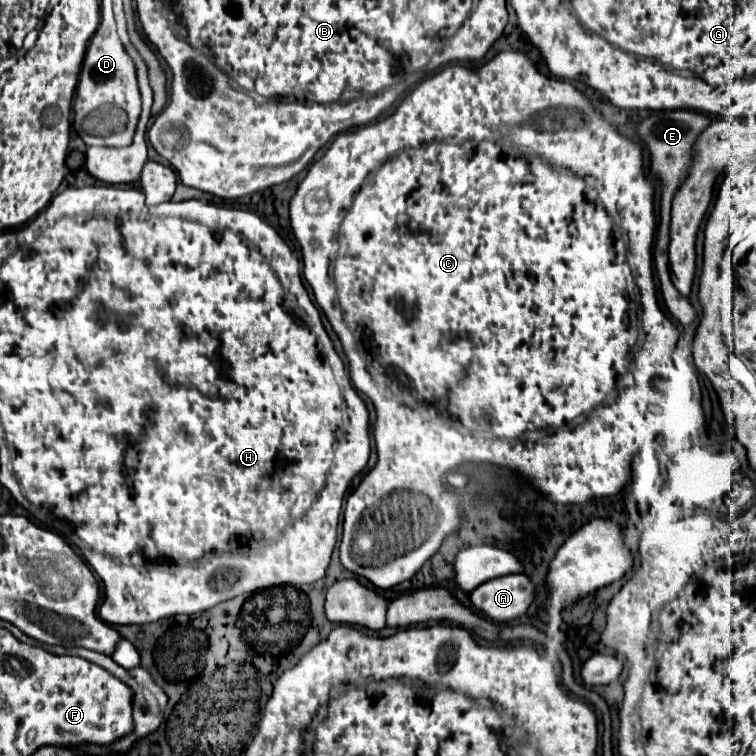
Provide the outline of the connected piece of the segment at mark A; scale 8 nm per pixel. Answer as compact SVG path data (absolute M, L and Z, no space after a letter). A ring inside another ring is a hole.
M508 574L480 584L470 598L494 622L508 622L530 608L536 598L536 586L526 574Z

